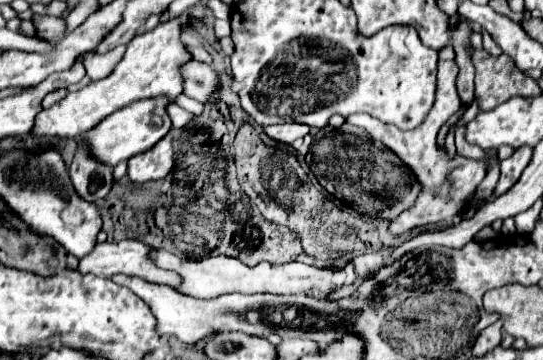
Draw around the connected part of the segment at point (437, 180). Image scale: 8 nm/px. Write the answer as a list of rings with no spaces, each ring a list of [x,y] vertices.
[[[439,61],[439,93],[437,93],[437,99],[435,99],[431,113],[427,115],[427,121],[423,125],[419,125],[419,129],[401,131],[399,127],[383,123],[383,121],[371,117],[367,113],[355,113],[355,115],[347,117],[347,123],[363,127],[375,141],[381,141],[383,145],[387,145],[413,171],[415,179],[421,183],[421,191],[415,199],[415,205],[409,207],[407,211],[403,211],[397,219],[393,219],[389,223],[391,235],[403,235],[415,227],[451,223],[451,219],[455,215],[461,215],[465,211],[469,197],[477,191],[477,185],[485,179],[487,169],[489,169],[489,161],[499,159],[495,149],[487,151],[485,153],[487,159],[481,159],[481,161],[461,157],[459,153],[455,153],[455,157],[449,157],[447,149],[437,143],[439,129],[461,109],[457,85],[455,85],[457,75],[459,75],[459,67],[455,61]]]

